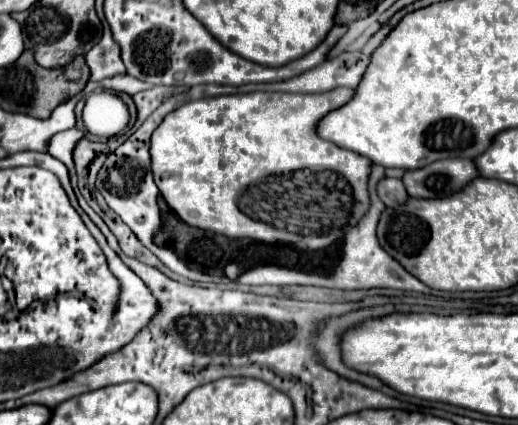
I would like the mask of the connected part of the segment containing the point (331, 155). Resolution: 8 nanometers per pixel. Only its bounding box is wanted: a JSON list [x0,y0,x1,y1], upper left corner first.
[150,87,370,251]

